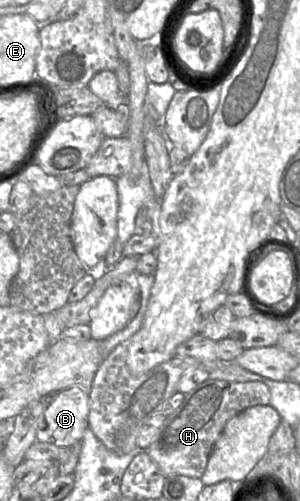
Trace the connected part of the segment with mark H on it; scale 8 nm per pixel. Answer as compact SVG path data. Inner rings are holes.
M208 379L185 394L183 402L167 416L158 437L146 452L166 476L179 474L201 478L214 444L226 423L249 407L269 405L270 399L271 393L268 386L260 381L228 382Z

